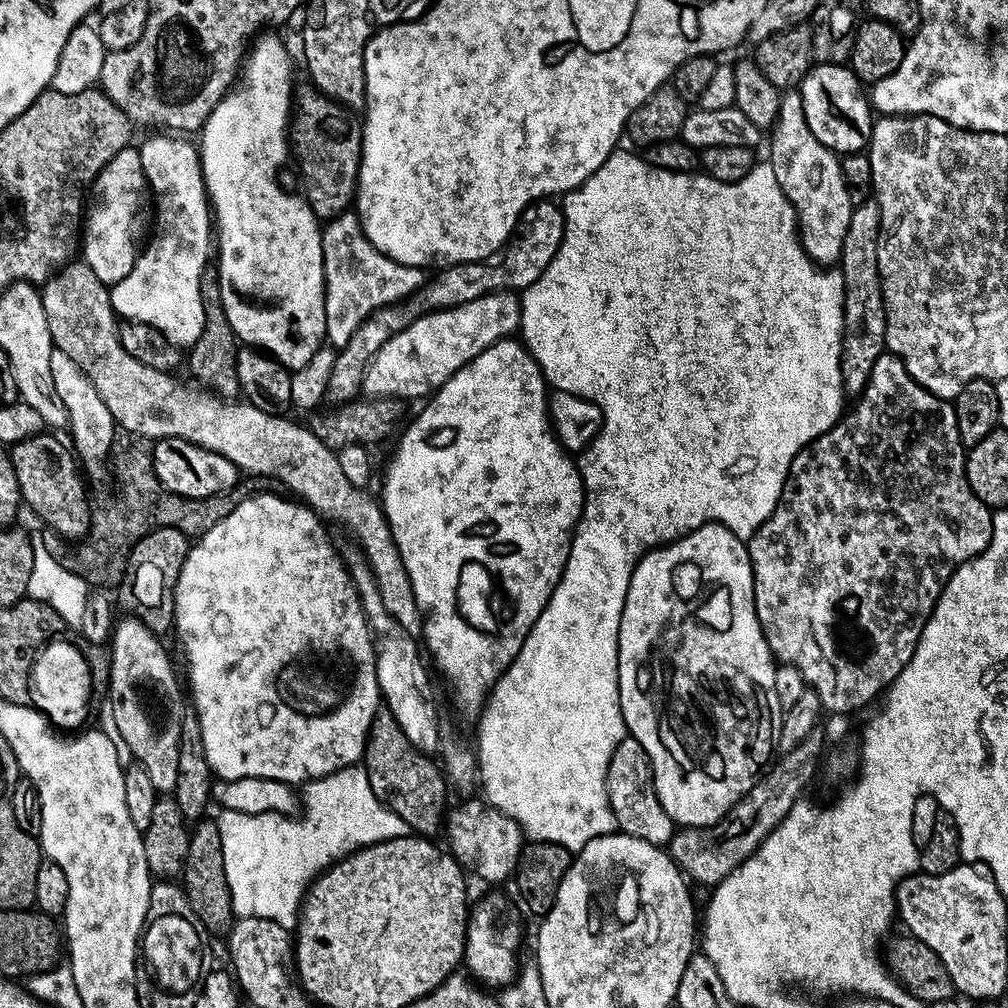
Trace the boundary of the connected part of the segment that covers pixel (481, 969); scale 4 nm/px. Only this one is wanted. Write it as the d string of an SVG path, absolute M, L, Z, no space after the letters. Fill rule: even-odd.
M492 890L480 905L473 907L468 922L468 937L464 943L463 963L481 985L493 984L496 990L512 983L518 975L516 951L520 948L520 920L512 904L502 893Z

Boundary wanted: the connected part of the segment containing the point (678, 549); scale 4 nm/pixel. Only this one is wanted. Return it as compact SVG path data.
M703 524L701 528L695 528L670 544L648 549L632 565L632 577L628 583L626 602L622 610L622 622L618 626L618 690L622 718L627 735L642 742L642 750L646 750L650 758L652 785L658 794L658 802L662 802L662 810L670 814L673 825L704 828L708 824L717 824L749 792L769 767L773 759L772 752L774 753L772 708L780 708L778 698L774 694L774 674L777 667L777 661L760 629L754 606L752 563L748 557L748 545L726 526Z

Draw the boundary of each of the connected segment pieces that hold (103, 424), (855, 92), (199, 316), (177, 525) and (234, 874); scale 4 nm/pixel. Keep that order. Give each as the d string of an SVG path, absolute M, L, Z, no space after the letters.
M52 351L50 374L54 377L54 390L58 390L58 398L62 398L62 406L66 406L67 431L72 432L71 447L83 463L84 460L88 463L88 468L92 471L93 476L100 478L104 474L100 469L100 463L103 460L105 463L109 459L117 423L112 419L110 410L106 410L106 402L102 402L102 398L98 396L98 390L94 390L90 378L86 378L86 374L82 374L82 370L76 365L74 358L66 358L66 354Z
M813 63L798 85L806 126L814 130L814 138L837 154L864 152L872 139L874 109L866 95L865 85L852 72L848 64Z
M180 134L156 135L160 136L150 137L144 145L139 145L138 148L140 157L142 158L142 170L148 179L148 186L154 201L154 231L151 233L150 239L147 243L143 245L141 254L134 262L130 274L126 274L126 278L122 278L122 282L111 285L110 295L112 298L112 309L116 311L117 317L123 318L125 321L135 322L137 324L149 324L150 327L158 329L162 334L166 334L166 338L170 342L174 342L178 346L191 346L202 334L204 318L202 297L199 294L199 280L202 278L204 268L209 267L210 264L210 260L208 260L208 251L213 251L214 248L214 217L210 211L210 205L208 203L208 192L204 189L204 175L200 169L200 154L197 145L193 143L193 141L191 144L191 142L188 141L191 139L185 138Z
M110 460L110 472L111 470L120 487L120 498L114 508L98 508L95 511L87 539L83 542L69 542L62 536L48 534L42 540L46 550L50 550L52 557L63 568L100 590L112 590L125 583L126 549L141 540L150 530L170 528L182 530L182 534L190 538L199 538L214 524L222 522L222 518L226 518L226 514L230 514L230 510L234 510L234 506L246 495L245 489L237 486L219 496L186 498L167 492L162 485L152 488L152 480L148 480L148 484L132 484L132 480L128 480L128 472L136 472L136 464L132 464L132 460Z
M353 766L343 768L329 776L323 776L317 780L307 781L302 788L302 812L304 808L304 817L296 820L292 816L280 816L277 812L267 812L266 814L242 814L241 812L225 812L221 811L218 816L220 833L222 834L222 862L226 866L226 882L230 886L230 898L232 899L232 910L237 917L253 916L254 918L270 919L272 922L280 923L285 930L295 929L298 923L298 917L302 911L305 896L308 895L309 888L312 887L313 880L320 875L321 872L328 871L333 864L337 864L339 860L343 860L345 856L349 856L351 852L357 852L359 848L365 848L371 844L377 844L383 840L393 840L396 836L409 835L410 829L406 822L402 822L402 818L398 818L398 814L394 814L384 803L374 794L374 790L370 790L370 782L366 770L362 766Z

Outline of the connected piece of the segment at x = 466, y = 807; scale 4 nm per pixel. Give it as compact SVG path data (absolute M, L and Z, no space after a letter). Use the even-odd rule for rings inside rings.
M468 800L457 808L449 807L446 812L446 832L448 828L447 851L457 860L465 873L477 876L480 880L496 886L499 880L504 880L513 875L516 870L516 860L520 857L522 847L522 829L515 820L511 820L506 814L502 814L494 805L480 800Z

